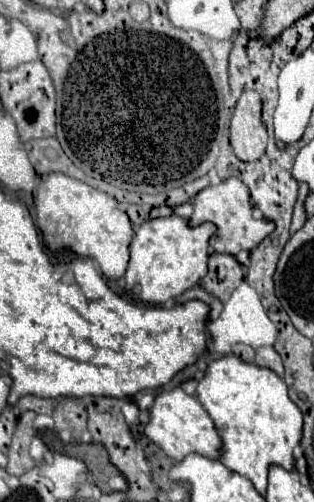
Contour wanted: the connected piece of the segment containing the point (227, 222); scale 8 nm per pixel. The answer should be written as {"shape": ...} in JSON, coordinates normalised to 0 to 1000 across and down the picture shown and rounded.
{"shape":[[[720,355],[701,367],[675,367],[650,378],[637,378],[618,394],[611,394],[611,430],[599,434],[599,450],[631,450],[650,442],[675,442],[688,446],[688,466],[675,470],[669,486],[688,502],[707,506],[758,506],[764,498],[803,498],[815,494],[866,458],[873,458],[873,442],[854,438],[815,438],[803,430],[803,402],[796,402],[796,382],[790,371],[758,359],[758,355]]]}

